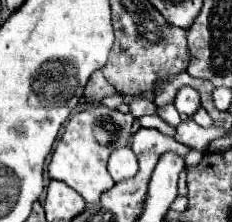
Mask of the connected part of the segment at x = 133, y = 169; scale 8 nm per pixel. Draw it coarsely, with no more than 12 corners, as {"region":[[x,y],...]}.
{"region":[[129,147],[115,149],[107,169],[113,181],[137,173],[137,157]]}

